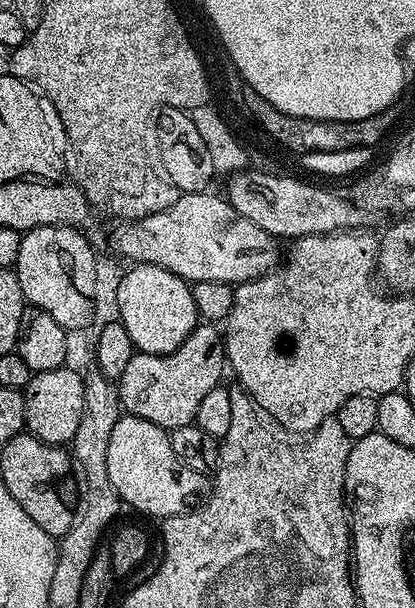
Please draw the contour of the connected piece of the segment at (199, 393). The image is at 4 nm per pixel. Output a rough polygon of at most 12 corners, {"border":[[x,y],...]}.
{"border":[[200,322],[177,349],[137,353],[117,381],[128,415],[194,423],[225,375],[225,339]]}

